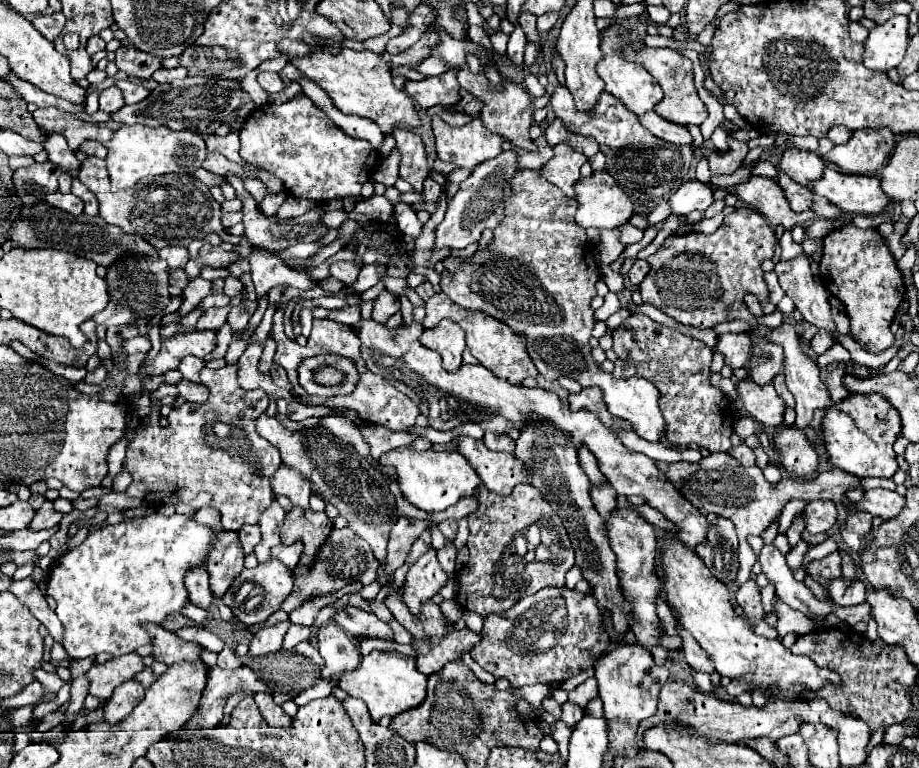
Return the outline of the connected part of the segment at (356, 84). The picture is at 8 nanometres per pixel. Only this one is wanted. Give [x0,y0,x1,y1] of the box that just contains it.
[289,49,419,135]

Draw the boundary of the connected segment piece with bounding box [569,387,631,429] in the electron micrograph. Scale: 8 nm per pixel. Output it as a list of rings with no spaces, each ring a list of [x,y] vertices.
[[[583,387],[579,393],[569,395],[569,405],[571,405],[571,409],[587,409],[587,411],[595,413],[607,427],[631,429],[625,421],[619,421],[619,417],[615,417],[607,411],[607,405],[603,401],[603,391],[597,387]]]

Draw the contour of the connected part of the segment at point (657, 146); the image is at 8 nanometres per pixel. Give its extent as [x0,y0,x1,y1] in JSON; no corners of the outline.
[551,85,695,197]

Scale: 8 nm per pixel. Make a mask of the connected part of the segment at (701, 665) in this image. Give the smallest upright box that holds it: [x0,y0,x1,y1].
[679,627,715,673]

